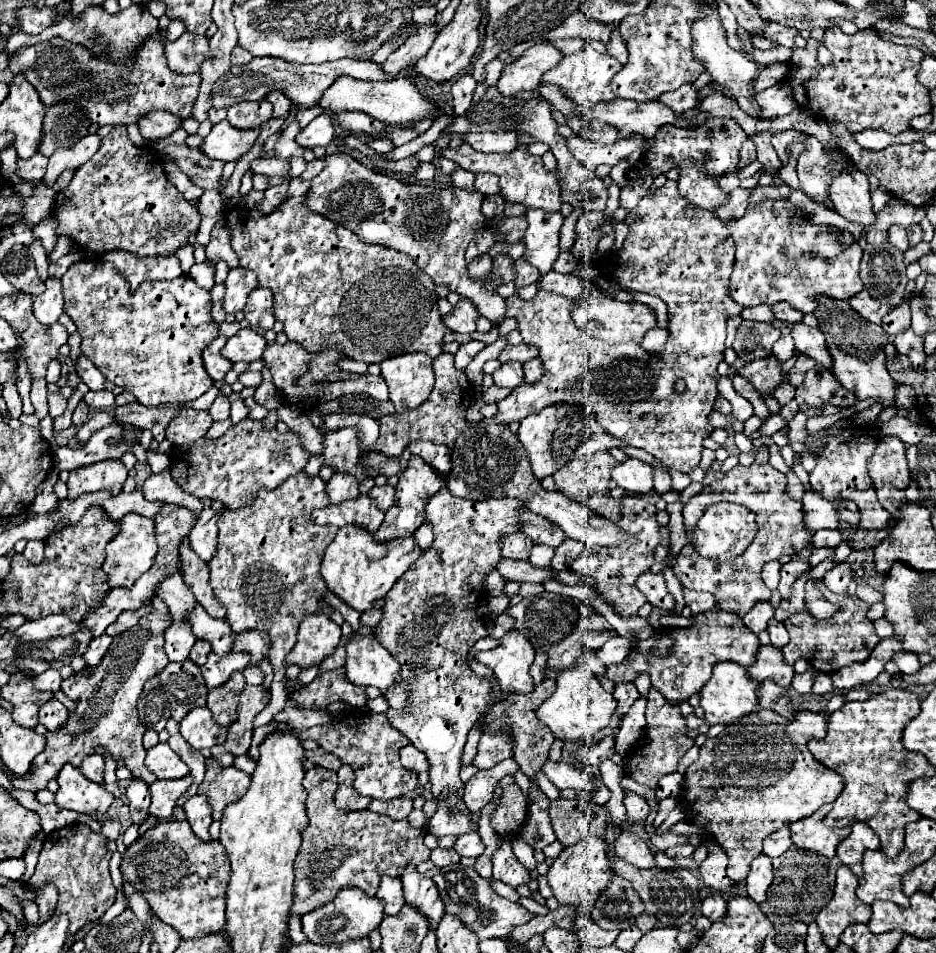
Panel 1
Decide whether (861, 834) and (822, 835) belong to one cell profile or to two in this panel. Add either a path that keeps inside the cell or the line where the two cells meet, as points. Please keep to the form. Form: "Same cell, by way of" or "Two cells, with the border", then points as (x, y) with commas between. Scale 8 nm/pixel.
Two cells, with the border (837, 857), (836, 848), (844, 838), (849, 836), (851, 827)

